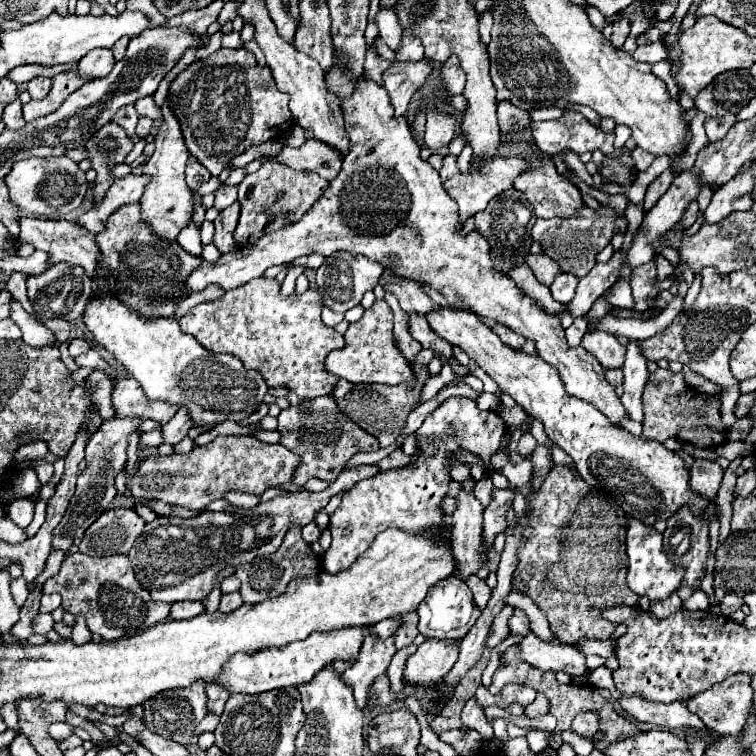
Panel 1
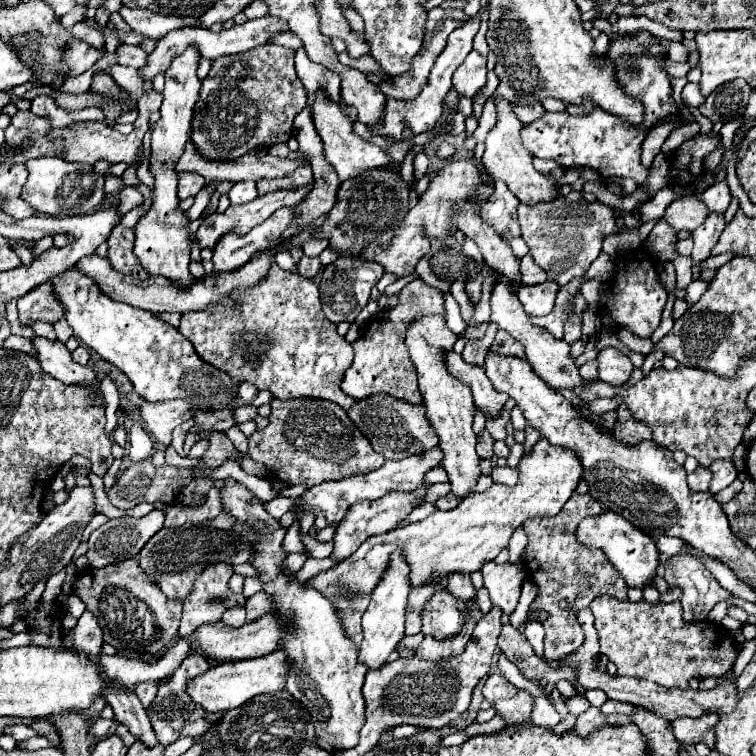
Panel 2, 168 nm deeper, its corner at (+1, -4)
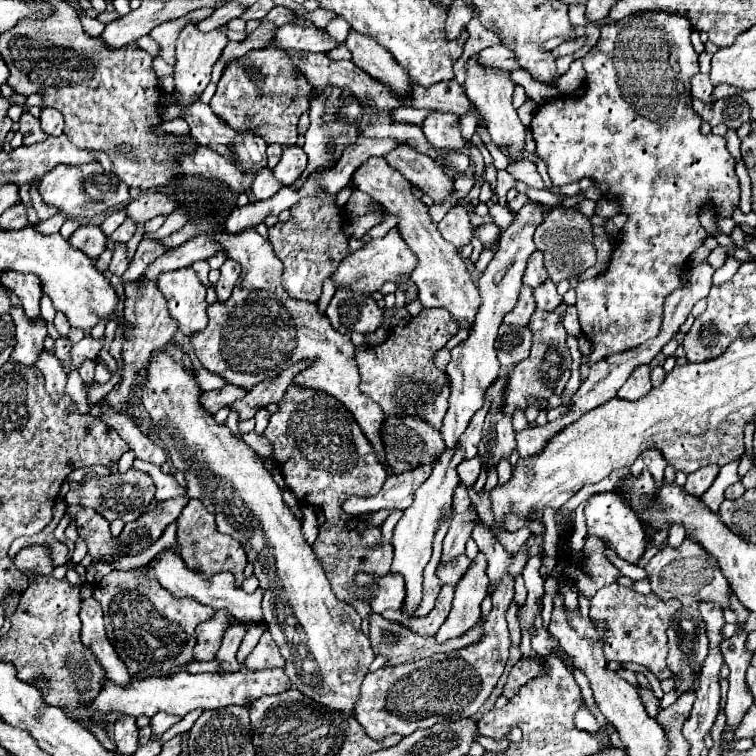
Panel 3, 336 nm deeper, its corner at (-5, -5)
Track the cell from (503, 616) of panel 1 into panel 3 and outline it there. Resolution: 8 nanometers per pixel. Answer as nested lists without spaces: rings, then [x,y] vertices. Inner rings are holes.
[[[580,708],[576,712],[574,720],[577,728],[588,731],[592,735],[596,734],[601,728],[596,718],[585,708]]]

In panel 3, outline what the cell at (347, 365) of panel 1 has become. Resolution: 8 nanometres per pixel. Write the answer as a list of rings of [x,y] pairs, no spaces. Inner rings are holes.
[[[426,308],[420,316],[414,316],[410,324],[390,330],[390,336],[380,346],[358,346],[356,364],[360,372],[360,390],[378,402],[386,416],[402,414],[416,416],[436,430],[442,426],[446,414],[450,380],[444,370],[436,370],[434,354],[446,346],[446,342],[458,332],[458,324],[442,308]]]

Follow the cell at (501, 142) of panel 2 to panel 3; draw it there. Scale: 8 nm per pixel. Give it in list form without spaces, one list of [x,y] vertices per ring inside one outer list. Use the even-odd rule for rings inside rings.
[[[470,56],[466,60],[466,96],[474,104],[476,112],[488,122],[488,134],[496,146],[506,146],[510,150],[510,158],[524,152],[524,136],[526,128],[518,118],[518,112],[512,106],[514,82],[510,80],[510,72],[486,68],[478,62],[478,56]]]

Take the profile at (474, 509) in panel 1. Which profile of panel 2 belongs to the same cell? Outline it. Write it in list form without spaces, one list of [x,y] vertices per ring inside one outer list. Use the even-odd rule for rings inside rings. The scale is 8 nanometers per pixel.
[[[428,315],[412,321],[406,333],[406,345],[410,349],[410,359],[418,371],[420,381],[420,393],[426,405],[426,417],[432,421],[432,429],[436,429],[436,435],[440,437],[440,449],[444,449],[444,461],[442,467],[446,469],[452,485],[452,493],[460,499],[468,497],[472,489],[476,487],[476,481],[480,477],[480,457],[476,455],[476,435],[472,431],[472,417],[474,417],[474,401],[468,385],[454,379],[442,361],[442,353],[446,349],[452,349],[456,343],[456,333],[452,333],[446,327],[444,317],[440,315]]]

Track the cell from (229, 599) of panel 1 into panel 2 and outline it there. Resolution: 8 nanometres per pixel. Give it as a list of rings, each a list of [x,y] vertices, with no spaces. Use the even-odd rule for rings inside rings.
[[[238,605],[232,607],[232,609],[226,609],[222,621],[226,625],[230,625],[230,627],[240,627],[240,625],[246,623],[246,609],[244,607],[238,607]]]

